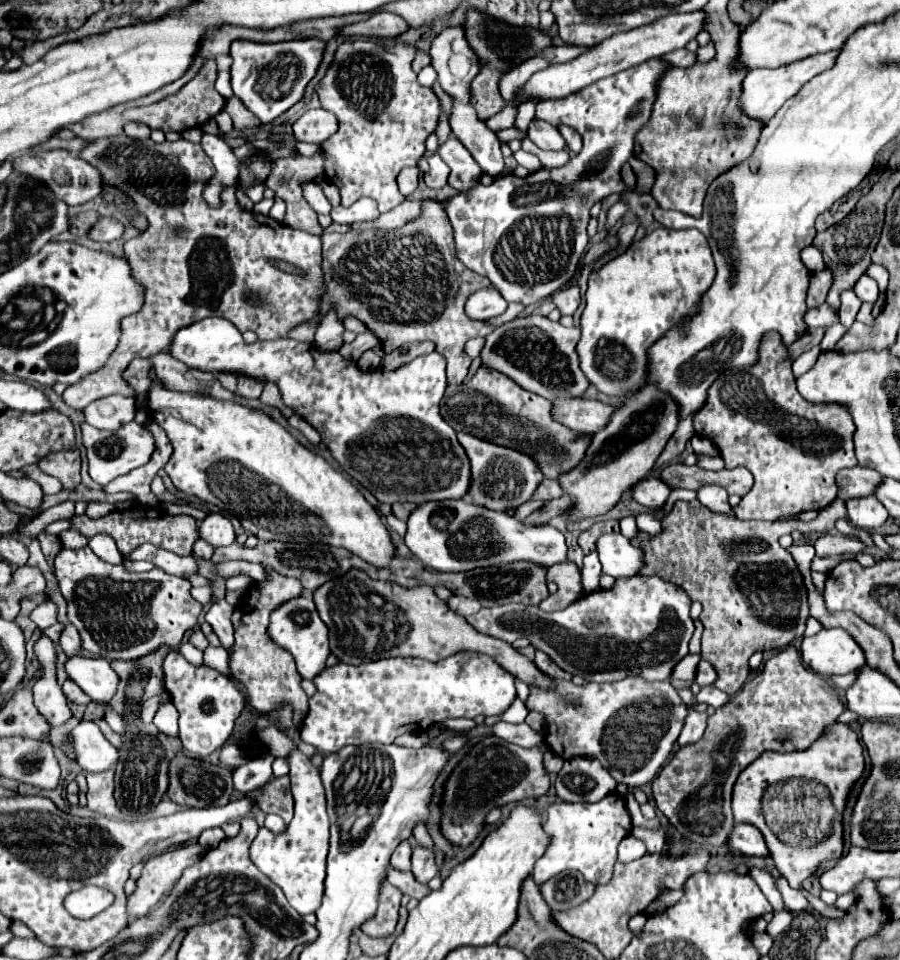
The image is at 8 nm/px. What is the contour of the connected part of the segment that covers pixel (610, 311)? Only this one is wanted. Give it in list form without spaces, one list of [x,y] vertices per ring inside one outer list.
[[[658,226],[642,240],[632,242],[630,248],[616,258],[608,260],[600,270],[592,272],[586,290],[586,308],[582,312],[580,328],[582,338],[578,342],[580,368],[586,378],[604,394],[624,398],[630,390],[636,390],[646,378],[646,350],[668,330],[678,324],[686,314],[694,312],[700,294],[708,290],[716,274],[712,252],[706,236],[700,230],[672,230]]]

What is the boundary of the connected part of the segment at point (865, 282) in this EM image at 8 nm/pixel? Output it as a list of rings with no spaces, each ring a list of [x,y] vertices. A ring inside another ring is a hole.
[[[862,274],[858,278],[858,282],[854,284],[854,292],[858,294],[858,298],[862,302],[876,302],[878,300],[878,284],[874,278],[870,278],[868,274]]]

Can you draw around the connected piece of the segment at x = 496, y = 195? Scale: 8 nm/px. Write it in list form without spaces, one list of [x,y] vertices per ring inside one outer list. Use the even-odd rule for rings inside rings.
[[[650,58],[650,60],[638,64],[638,66],[630,68],[630,70],[624,70],[624,72],[620,72],[620,74],[614,74],[614,76],[610,76],[610,78],[604,78],[604,80],[600,80],[600,82],[594,82],[594,84],[590,84],[590,86],[586,86],[586,88],[582,88],[582,90],[578,90],[578,92],[574,92],[574,94],[570,94],[570,96],[566,96],[566,98],[562,98],[562,100],[538,102],[538,104],[536,104],[536,116],[538,116],[538,118],[542,118],[542,120],[546,120],[546,122],[550,122],[550,124],[554,124],[554,126],[558,126],[558,124],[572,126],[572,128],[582,136],[584,146],[582,146],[580,154],[574,156],[566,166],[550,168],[550,170],[538,170],[538,172],[532,172],[528,178],[518,178],[518,176],[514,176],[514,174],[504,174],[504,176],[498,176],[490,186],[478,184],[478,186],[476,186],[474,190],[470,190],[468,194],[456,194],[456,196],[452,196],[452,198],[446,202],[444,210],[446,210],[446,214],[448,214],[448,218],[450,218],[452,226],[454,226],[454,240],[456,240],[456,250],[458,250],[456,256],[464,262],[464,266],[470,268],[470,270],[474,270],[474,272],[480,274],[480,276],[486,276],[486,278],[492,282],[492,286],[498,288],[500,294],[502,294],[508,302],[518,302],[518,304],[524,304],[524,306],[530,306],[530,304],[536,304],[536,302],[548,298],[554,290],[558,290],[564,282],[568,282],[568,280],[572,278],[574,270],[576,270],[576,264],[578,264],[578,260],[580,260],[580,256],[582,256],[586,244],[588,244],[586,226],[588,226],[590,220],[590,208],[592,208],[596,202],[604,200],[606,196],[610,196],[610,194],[614,194],[614,192],[626,192],[626,190],[628,190],[628,188],[622,184],[622,180],[620,180],[620,168],[622,168],[622,166],[628,162],[628,158],[632,156],[632,146],[634,146],[636,132],[638,132],[642,126],[646,126],[646,122],[650,122],[650,110],[652,110],[652,106],[654,106],[654,98],[658,96],[658,82],[662,80],[662,74],[666,74],[666,70],[670,70],[670,68],[672,68],[670,62],[666,62],[666,60],[662,60],[662,58]],[[548,216],[570,216],[570,220],[548,220]]]

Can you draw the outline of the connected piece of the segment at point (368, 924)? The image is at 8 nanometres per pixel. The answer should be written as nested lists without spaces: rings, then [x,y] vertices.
[[[382,882],[382,890],[378,894],[378,910],[376,910],[374,918],[368,918],[360,926],[360,930],[364,934],[368,934],[370,938],[390,936],[396,928],[400,898],[402,898],[402,892],[398,888],[390,886],[388,882]]]

